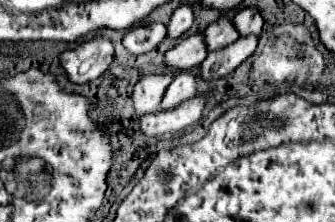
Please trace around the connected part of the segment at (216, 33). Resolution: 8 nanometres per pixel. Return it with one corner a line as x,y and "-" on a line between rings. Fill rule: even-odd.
220,19
216,23
212,23
206,31
204,31
204,43
208,47
208,51
216,51
222,47
232,45
238,39
236,29
232,29
232,23
228,19

